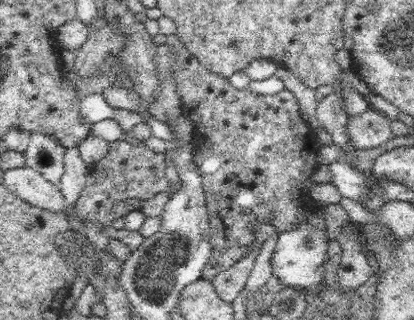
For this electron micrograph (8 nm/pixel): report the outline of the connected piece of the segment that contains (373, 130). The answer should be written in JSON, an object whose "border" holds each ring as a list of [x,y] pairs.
{"border":[[[373,108],[351,117],[348,130],[351,145],[361,150],[379,146],[394,137],[393,122],[386,114]]]}

